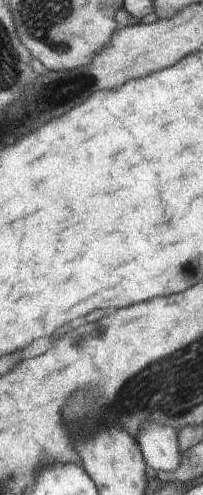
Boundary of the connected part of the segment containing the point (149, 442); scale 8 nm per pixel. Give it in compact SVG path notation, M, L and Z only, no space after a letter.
M142 424L138 444L144 460L147 460L148 468L152 468L153 472L172 473L179 466L181 451L177 434L168 426Z

